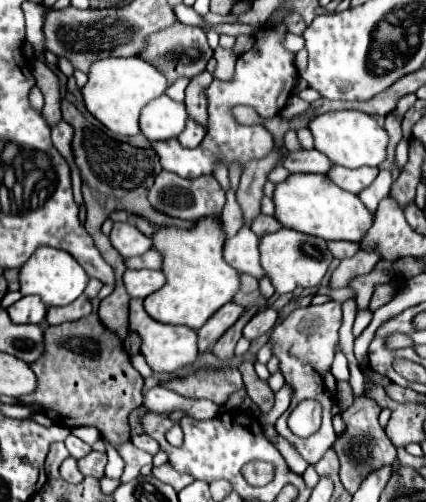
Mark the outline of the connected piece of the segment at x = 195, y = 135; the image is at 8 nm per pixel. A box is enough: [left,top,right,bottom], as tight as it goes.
[177,119,205,149]

